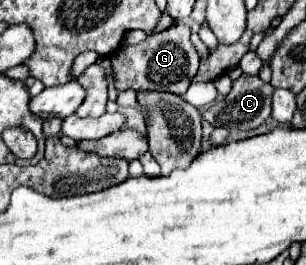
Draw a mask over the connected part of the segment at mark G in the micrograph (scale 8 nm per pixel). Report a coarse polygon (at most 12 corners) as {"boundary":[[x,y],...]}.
{"boundary":[[173,22],[111,56],[119,92],[183,94],[199,68]]}

